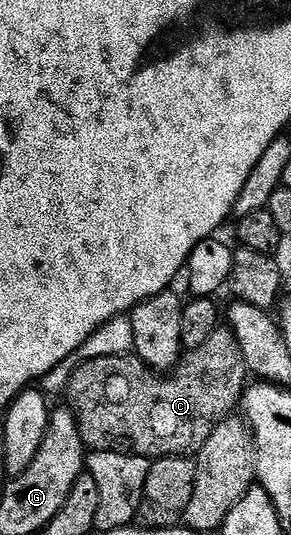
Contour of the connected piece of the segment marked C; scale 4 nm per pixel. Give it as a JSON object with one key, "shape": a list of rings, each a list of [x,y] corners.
{"shape":[[[219,327],[207,343],[188,350],[168,375],[150,369],[136,355],[82,361],[71,375],[67,398],[77,417],[79,435],[86,450],[115,449],[119,453],[134,453],[137,457],[150,459],[180,457],[200,451],[203,443],[211,439],[211,431],[232,414],[229,413],[232,409],[238,408],[239,398],[247,385],[245,377],[245,361],[235,335],[227,327]]]}

